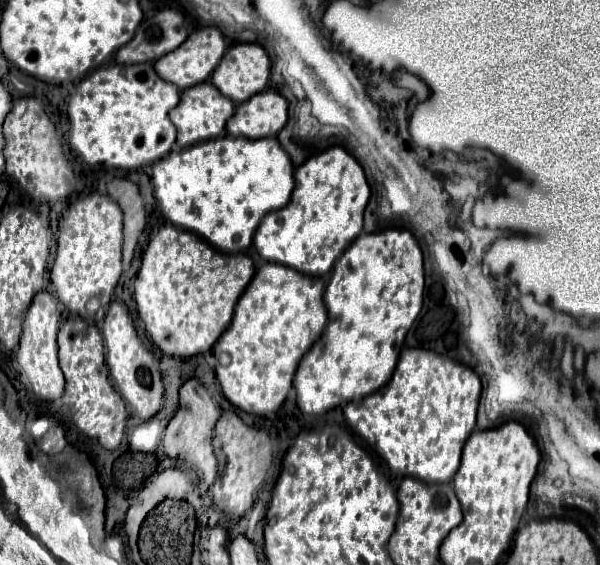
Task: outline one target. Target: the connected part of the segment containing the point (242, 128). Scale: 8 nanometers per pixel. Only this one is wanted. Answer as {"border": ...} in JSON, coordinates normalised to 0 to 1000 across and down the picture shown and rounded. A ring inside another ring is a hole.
{"border":[[[458,159],[425,166],[395,188],[392,202],[378,216],[378,237],[408,244],[462,241],[478,216],[478,191],[482,181]]]}

